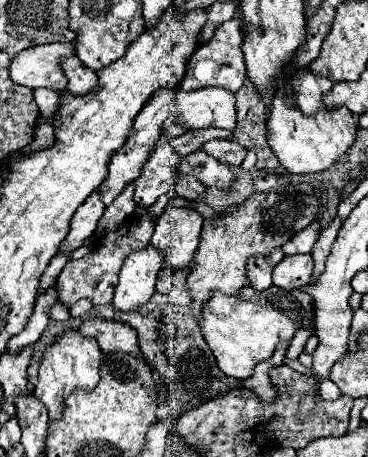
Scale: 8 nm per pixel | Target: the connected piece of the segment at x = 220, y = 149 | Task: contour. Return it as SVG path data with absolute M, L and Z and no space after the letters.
M212 139L202 145L202 151L206 151L210 157L214 157L226 165L232 165L232 167L240 165L246 155L246 149L230 139Z

